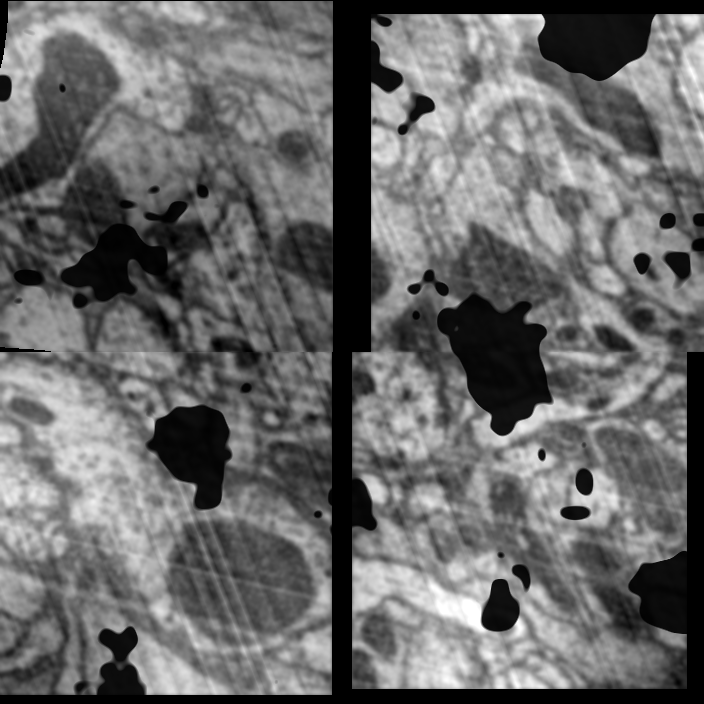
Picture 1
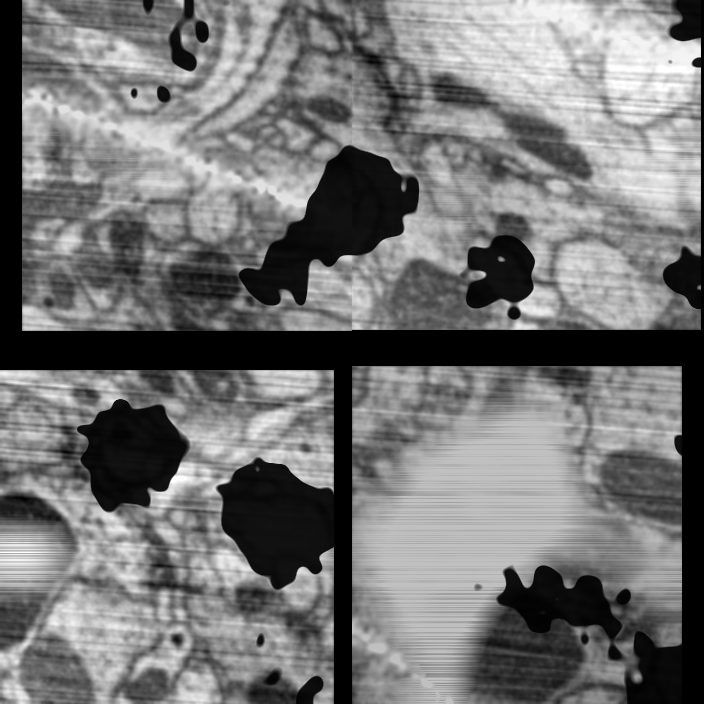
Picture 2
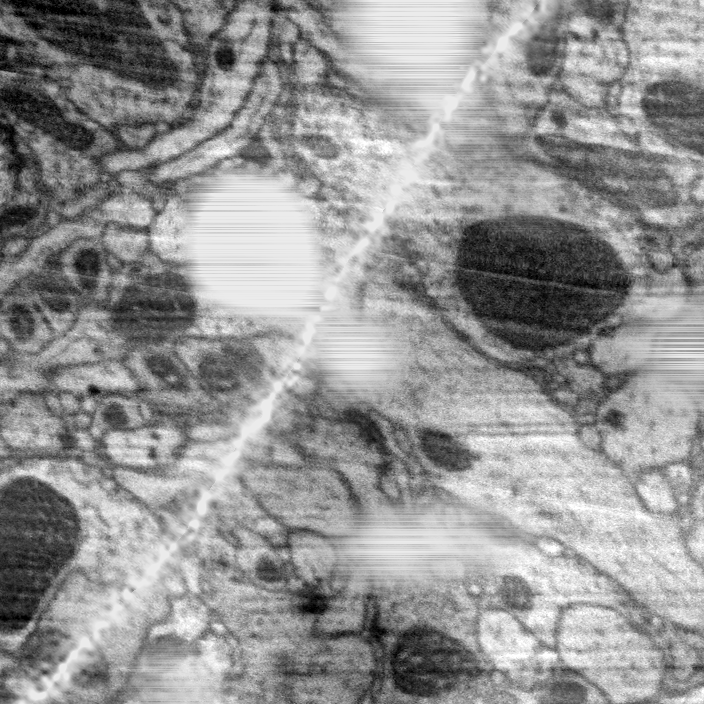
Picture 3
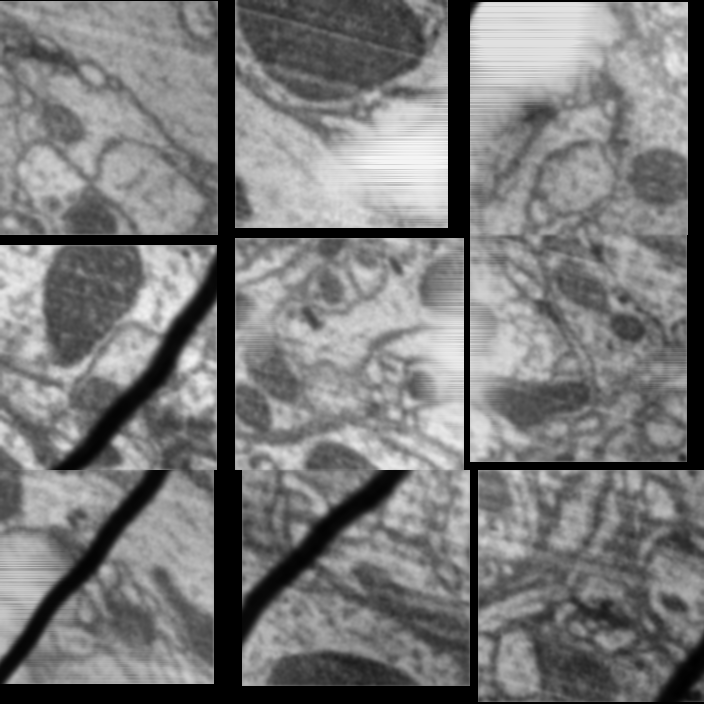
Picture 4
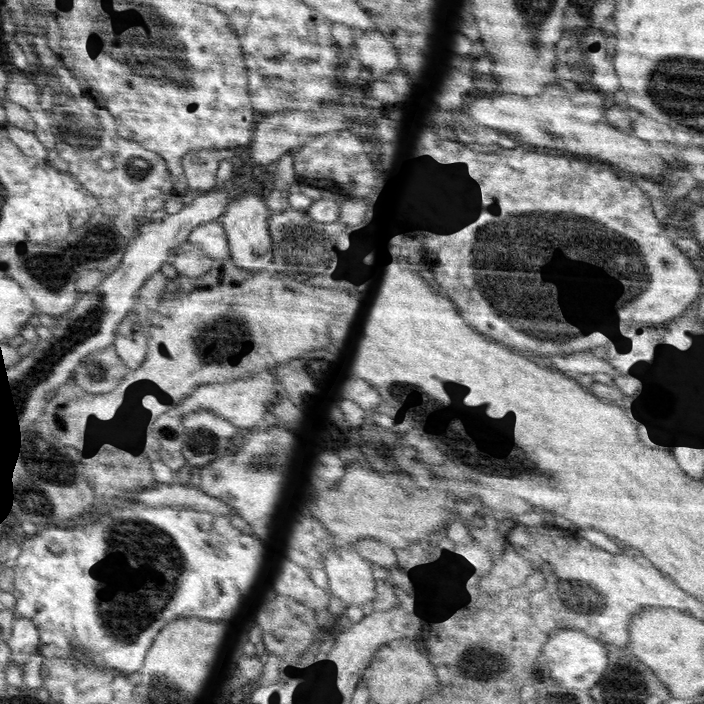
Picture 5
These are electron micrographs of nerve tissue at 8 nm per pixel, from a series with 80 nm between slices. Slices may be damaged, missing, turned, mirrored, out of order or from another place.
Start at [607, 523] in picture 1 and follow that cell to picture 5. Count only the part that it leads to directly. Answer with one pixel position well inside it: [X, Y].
[246, 221]

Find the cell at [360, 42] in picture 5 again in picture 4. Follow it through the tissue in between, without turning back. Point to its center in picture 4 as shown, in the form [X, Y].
[662, 505]

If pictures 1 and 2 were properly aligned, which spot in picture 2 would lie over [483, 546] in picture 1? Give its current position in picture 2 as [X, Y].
[103, 278]

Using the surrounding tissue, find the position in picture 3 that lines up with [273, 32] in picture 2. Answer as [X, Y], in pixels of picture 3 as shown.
[258, 67]

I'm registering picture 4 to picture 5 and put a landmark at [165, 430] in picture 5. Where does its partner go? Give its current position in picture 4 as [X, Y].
[387, 365]

